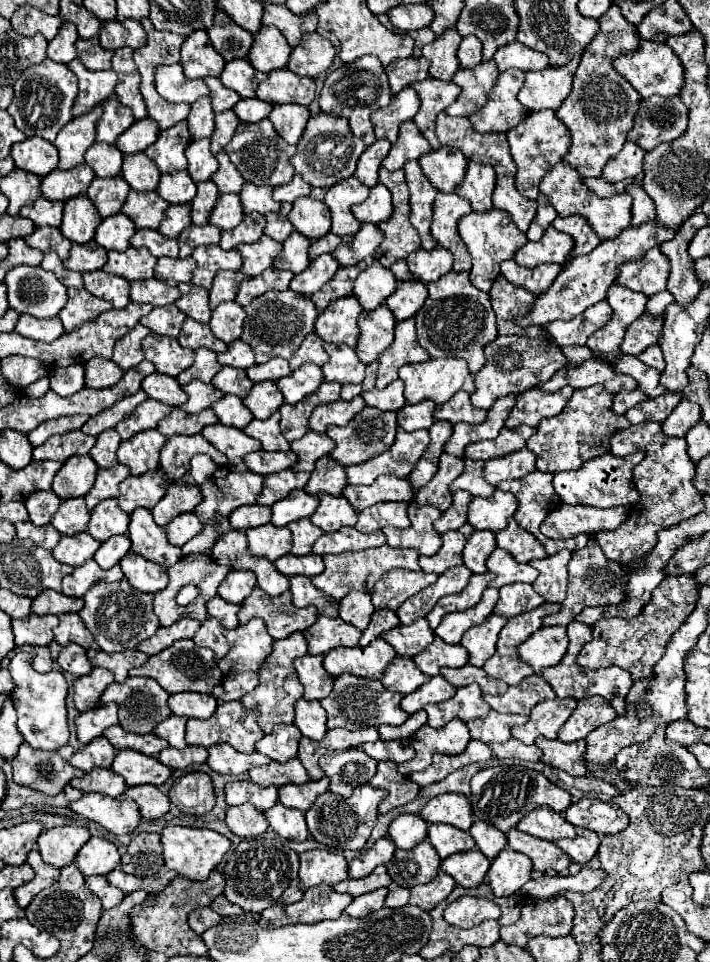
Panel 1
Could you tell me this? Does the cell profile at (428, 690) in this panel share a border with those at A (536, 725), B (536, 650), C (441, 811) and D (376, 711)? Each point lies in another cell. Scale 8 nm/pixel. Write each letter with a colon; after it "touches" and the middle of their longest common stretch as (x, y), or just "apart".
A: apart
B: apart
C: apart
D: touches (402, 708)

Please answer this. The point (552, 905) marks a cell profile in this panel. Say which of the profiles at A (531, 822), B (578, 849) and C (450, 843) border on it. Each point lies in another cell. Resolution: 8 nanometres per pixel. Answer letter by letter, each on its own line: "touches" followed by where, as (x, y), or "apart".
A: apart
B: apart
C: apart

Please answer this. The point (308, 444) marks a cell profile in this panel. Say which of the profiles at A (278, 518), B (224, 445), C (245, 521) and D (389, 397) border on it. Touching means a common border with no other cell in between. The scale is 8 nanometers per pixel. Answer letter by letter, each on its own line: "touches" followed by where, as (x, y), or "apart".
A: apart
B: apart
C: apart
D: apart

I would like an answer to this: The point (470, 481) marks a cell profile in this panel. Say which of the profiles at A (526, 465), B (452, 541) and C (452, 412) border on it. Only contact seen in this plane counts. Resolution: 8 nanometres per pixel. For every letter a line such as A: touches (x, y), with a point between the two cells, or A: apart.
A: touches (485, 478)
B: apart
C: apart

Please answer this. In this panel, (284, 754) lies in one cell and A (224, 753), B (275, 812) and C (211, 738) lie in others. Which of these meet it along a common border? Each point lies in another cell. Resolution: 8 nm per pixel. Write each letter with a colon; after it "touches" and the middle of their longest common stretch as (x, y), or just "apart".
A: touches (263, 754)
B: apart
C: touches (256, 742)

